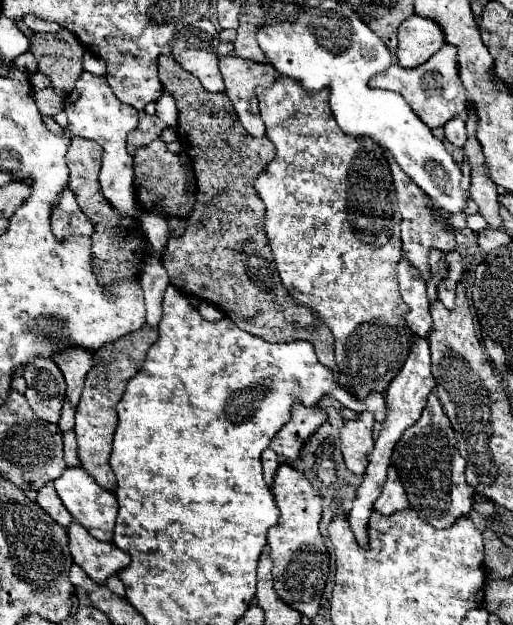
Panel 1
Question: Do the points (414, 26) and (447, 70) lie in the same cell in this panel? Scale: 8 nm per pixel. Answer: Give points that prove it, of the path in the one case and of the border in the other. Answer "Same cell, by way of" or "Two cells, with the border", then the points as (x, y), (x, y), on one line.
Two cells, with the border (395, 63), (401, 65), (401, 67), (414, 69), (426, 63), (446, 44)

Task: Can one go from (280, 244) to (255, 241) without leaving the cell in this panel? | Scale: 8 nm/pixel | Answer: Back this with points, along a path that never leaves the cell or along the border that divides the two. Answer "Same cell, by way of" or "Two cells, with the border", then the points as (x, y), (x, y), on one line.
Two cells, with the border (255, 187), (266, 207), (264, 226), (268, 245), (271, 247), (281, 281), (289, 295), (293, 298)

